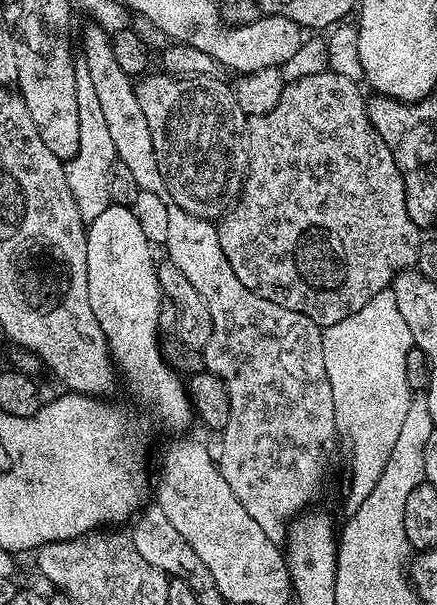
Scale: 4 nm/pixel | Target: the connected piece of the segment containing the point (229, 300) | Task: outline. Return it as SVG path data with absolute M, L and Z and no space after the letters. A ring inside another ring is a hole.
M99 25L89 26L84 35L84 59L82 65L86 73L90 73L90 81L94 84L104 114L110 138L114 140L116 158L122 165L127 165L134 181L142 191L158 193L162 197L162 205L166 205L169 228L163 246L168 250L167 258L198 289L198 297L206 301L206 309L210 309L212 332L210 341L206 341L204 350L204 366L214 373L226 385L226 393L230 397L230 417L226 417L226 425L219 432L220 455L218 451L218 466L222 477L226 477L226 485L230 485L234 497L242 501L242 509L258 521L258 526L264 530L270 541L283 544L288 537L288 529L313 506L312 503L320 495L324 487L324 474L328 471L328 458L332 455L332 446L337 446L338 432L334 417L334 393L330 393L330 377L326 377L326 360L322 357L321 327L310 317L302 313L294 313L290 309L282 309L282 305L274 305L274 301L266 301L258 297L230 269L230 261L226 261L226 253L222 253L222 241L218 241L215 222L199 219L186 213L164 190L164 175L158 169L158 161L154 153L154 137L150 137L150 125L146 125L146 116L142 113L142 105L138 105L136 83L133 76L122 73L118 61L114 58L114 49L109 32Z

